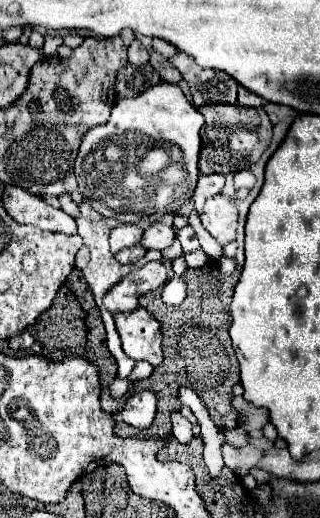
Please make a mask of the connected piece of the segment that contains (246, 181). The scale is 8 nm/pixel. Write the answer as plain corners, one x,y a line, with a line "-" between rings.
240,170
240,172
234,174
234,186
236,186
236,190
240,190
240,188
248,188
248,190
252,190
254,182
256,182
256,178
252,176
250,170

